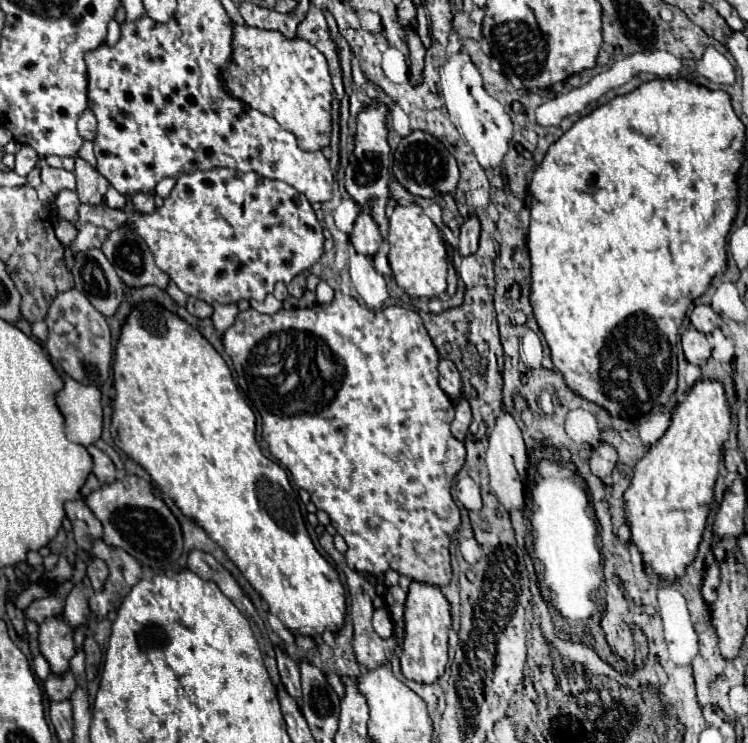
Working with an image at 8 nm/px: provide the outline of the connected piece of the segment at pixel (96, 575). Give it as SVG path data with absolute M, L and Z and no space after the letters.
M93 558L91 564L87 566L87 576L93 584L93 590L101 590L105 578L107 578L107 566L99 560L99 558Z

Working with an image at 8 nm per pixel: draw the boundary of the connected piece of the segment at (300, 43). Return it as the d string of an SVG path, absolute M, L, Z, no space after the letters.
M233 24L231 48L231 60L221 72L229 96L275 118L285 130L297 136L301 150L315 152L327 146L331 134L333 88L323 54L297 36L287 38L281 32L247 24Z

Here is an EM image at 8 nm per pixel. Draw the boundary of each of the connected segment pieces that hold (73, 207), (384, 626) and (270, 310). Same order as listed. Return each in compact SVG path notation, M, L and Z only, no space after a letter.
M63 190L55 196L55 206L57 206L57 214L69 222L77 222L77 206L79 206L79 198L75 190Z
M377 608L373 612L373 628L381 638L391 638L393 634L393 624L389 618L389 612L385 608Z
M269 294L264 302L260 304L255 302L255 300L251 300L251 307L257 310L257 312L272 315L282 309L283 304L276 298L273 298L273 294Z

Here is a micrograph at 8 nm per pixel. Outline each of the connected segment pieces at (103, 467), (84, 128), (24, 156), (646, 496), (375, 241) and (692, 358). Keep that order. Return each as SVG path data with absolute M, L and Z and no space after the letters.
M89 448L89 454L93 456L93 474L103 484L113 484L117 480L117 470L107 454L103 454L99 448Z
M91 110L83 112L83 116L79 116L77 128L79 128L79 134L81 134L83 140L93 140L95 138L95 126L97 126L97 120L95 120Z
M21 146L21 150L15 154L15 172L21 176L27 176L37 162L37 152L31 146Z
M711 378L699 380L687 392L685 400L677 404L667 432L653 444L653 448L647 450L647 454L635 466L631 488L625 492L625 504L627 504L625 510L627 510L627 524L631 528L631 540L639 548L643 564L653 568L655 574L659 574L669 582L679 578L697 554L701 532L705 528L707 512L713 500L713 486L719 474L719 462L723 454L721 450L725 440L729 438L729 430L731 430L731 406L727 402L723 382Z
M361 212L357 216L349 238L351 238L351 244L355 246L355 250L361 254L367 254L367 256L373 256L383 242L379 226L375 224L375 220L371 220L371 216L367 216L367 212Z
M689 328L683 332L681 340L683 340L685 358L695 366L705 366L711 356L711 346L707 342L707 336L695 328Z

